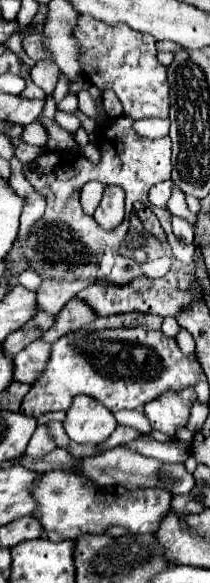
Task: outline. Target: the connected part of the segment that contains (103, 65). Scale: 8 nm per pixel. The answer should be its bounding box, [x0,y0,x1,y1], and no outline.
[75,16,167,120]

